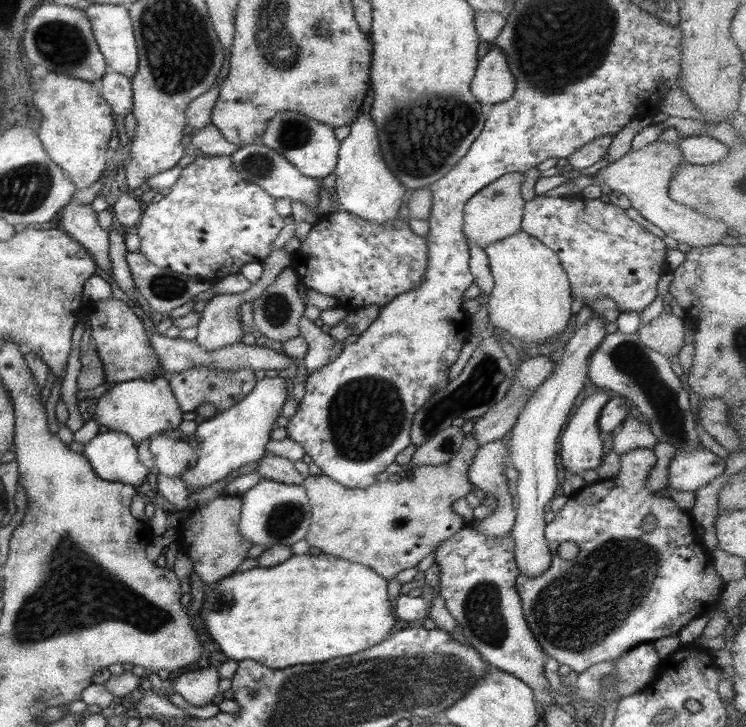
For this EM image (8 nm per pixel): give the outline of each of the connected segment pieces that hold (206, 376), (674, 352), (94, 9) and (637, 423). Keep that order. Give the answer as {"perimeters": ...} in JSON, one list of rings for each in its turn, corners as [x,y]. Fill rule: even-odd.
{"perimeters":[[[[197,367],[171,375],[169,382],[183,413],[194,411],[202,402],[208,402],[208,404],[214,405],[216,409],[223,411],[232,408],[240,400],[244,400],[254,390],[254,386],[257,384],[254,373],[250,369],[222,371],[208,367]]],[[[663,311],[658,318],[640,328],[639,332],[638,339],[642,345],[666,356],[670,362],[679,362],[680,350],[685,345],[685,319]]],[[[92,3],[83,11],[90,21],[95,41],[107,62],[108,70],[123,74],[131,79],[139,65],[139,52],[134,36],[133,20],[129,15],[128,7]]],[[[626,418],[621,427],[620,432],[613,437],[613,451],[618,456],[636,449],[652,449],[657,443],[655,434],[652,434],[651,428],[643,418]]]]}

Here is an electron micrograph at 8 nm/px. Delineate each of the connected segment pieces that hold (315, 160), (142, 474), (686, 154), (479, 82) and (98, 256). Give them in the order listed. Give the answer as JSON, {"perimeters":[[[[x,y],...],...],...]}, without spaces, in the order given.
{"perimeters":[[[[283,110],[268,122],[268,128],[260,142],[286,157],[300,174],[318,180],[323,180],[335,171],[341,143],[334,136],[334,129],[330,125],[291,110]]],[[[103,429],[84,447],[94,473],[108,482],[140,488],[150,472],[138,459],[132,437],[122,432]]],[[[705,135],[681,138],[679,149],[684,162],[693,165],[709,165],[718,162],[729,151],[721,141]]],[[[494,46],[479,60],[476,74],[471,82],[474,98],[488,109],[512,98],[516,79],[508,66],[506,55]]],[[[71,200],[62,209],[61,223],[66,233],[88,249],[97,266],[113,278],[108,259],[109,230],[100,226],[98,213],[92,209],[92,205]]]]}

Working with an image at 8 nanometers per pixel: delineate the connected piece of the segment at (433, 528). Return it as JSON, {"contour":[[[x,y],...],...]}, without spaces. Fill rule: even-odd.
{"contour":[[[470,432],[465,435],[459,452],[449,462],[440,466],[416,466],[408,475],[385,482],[377,481],[365,489],[346,488],[326,475],[308,476],[302,486],[307,492],[313,513],[304,539],[310,546],[320,548],[323,554],[369,566],[387,580],[395,578],[402,570],[418,565],[438,544],[469,524],[454,512],[452,504],[471,492],[473,484],[468,478],[468,468],[473,464],[478,449],[477,438]]]}

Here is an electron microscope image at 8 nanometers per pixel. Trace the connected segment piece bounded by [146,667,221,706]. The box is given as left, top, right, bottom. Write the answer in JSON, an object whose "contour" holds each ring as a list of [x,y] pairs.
{"contour":[[[207,667],[181,674],[177,679],[169,681],[152,674],[146,686],[158,692],[159,690],[174,690],[181,694],[192,706],[214,704],[215,697],[221,697],[220,674],[218,668]]]}

